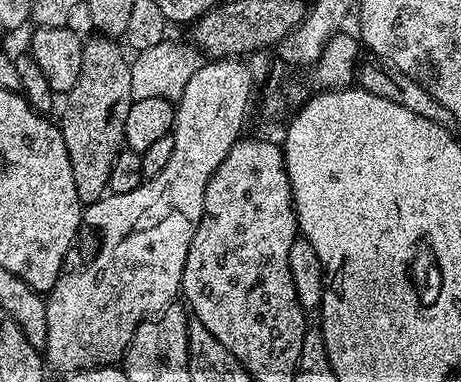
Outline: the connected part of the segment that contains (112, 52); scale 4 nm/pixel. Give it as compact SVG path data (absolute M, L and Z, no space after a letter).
M93 37L84 40L83 65L79 69L79 82L64 96L65 112L59 118L59 126L63 133L63 141L67 145L67 157L71 157L71 173L75 177L75 193L79 193L79 201L83 205L98 203L104 199L109 190L111 165L115 165L115 157L125 147L125 126L127 125L127 109L131 109L134 97L131 93L130 60L125 59L126 52L116 47L109 37Z

